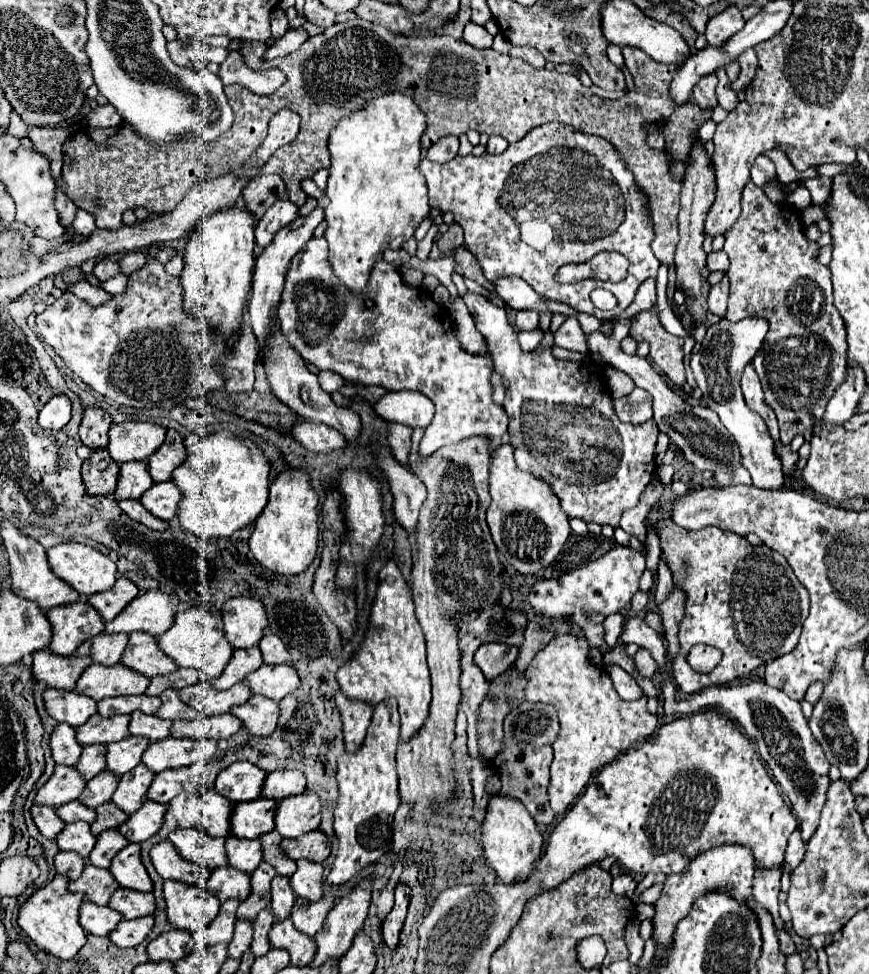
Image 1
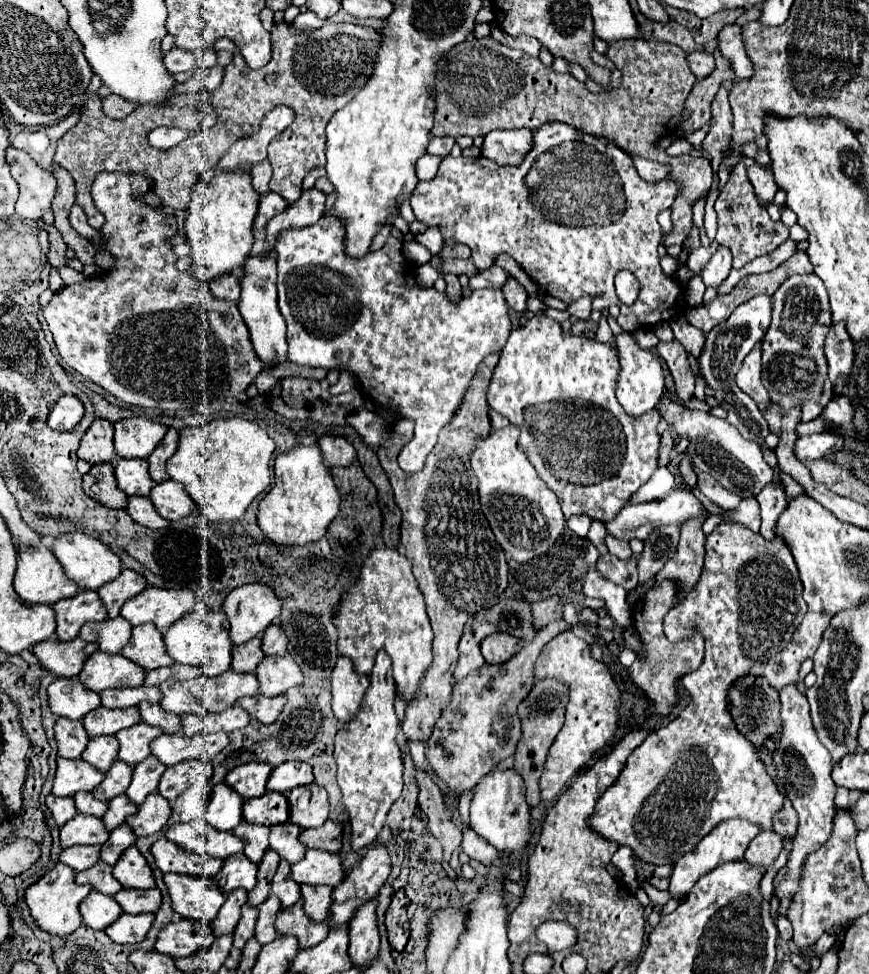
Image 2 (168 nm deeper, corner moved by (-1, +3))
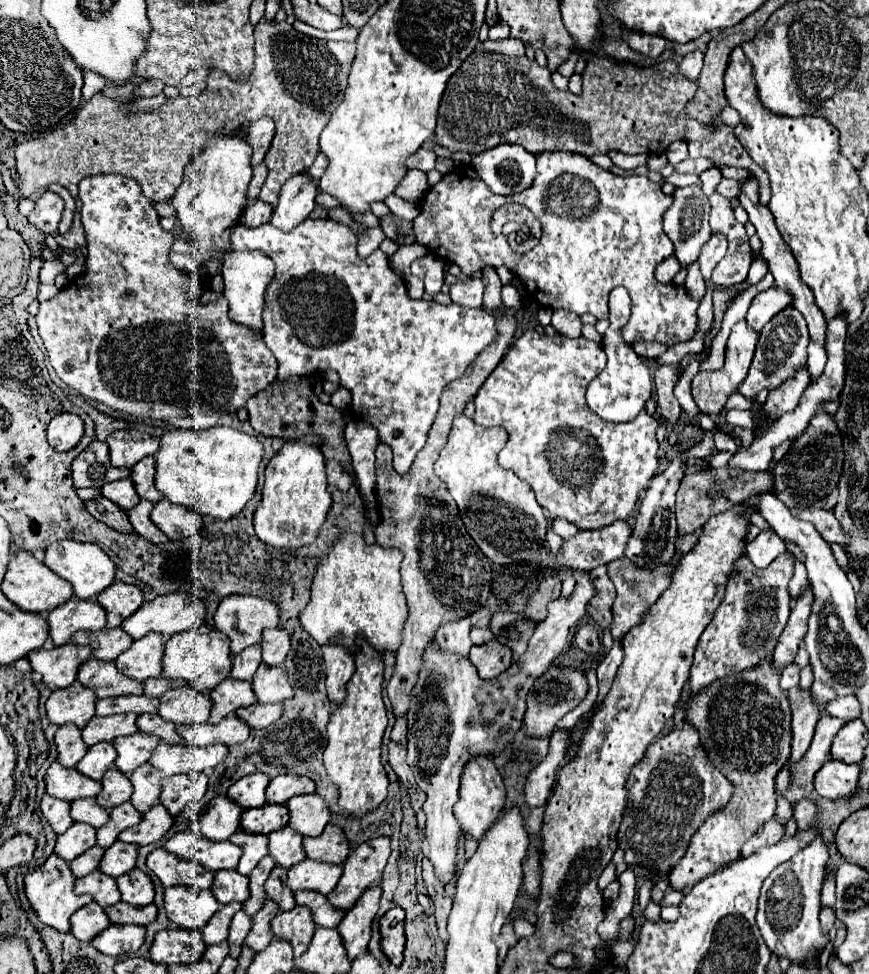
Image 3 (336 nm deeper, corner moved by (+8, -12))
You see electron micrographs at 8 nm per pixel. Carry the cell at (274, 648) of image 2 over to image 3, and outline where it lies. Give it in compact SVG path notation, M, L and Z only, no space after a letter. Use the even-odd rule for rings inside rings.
M272 628L262 634L262 662L280 666L290 650L290 636L282 628Z

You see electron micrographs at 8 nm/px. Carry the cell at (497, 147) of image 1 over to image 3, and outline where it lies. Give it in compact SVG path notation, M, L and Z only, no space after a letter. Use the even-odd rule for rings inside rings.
M500 144L472 158L478 176L494 194L516 194L534 182L536 156L518 144Z

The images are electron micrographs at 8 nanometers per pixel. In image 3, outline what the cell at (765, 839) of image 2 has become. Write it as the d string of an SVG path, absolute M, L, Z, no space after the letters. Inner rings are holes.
M770 818L770 820L768 820L766 824L762 824L762 828L758 828L758 832L742 846L742 856L750 856L750 854L756 852L758 848L772 846L772 844L776 844L782 836L784 836L784 824L778 822L776 818Z

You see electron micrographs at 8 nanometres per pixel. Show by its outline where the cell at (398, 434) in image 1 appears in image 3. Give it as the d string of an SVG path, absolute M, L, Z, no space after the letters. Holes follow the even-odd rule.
M306 376L298 378L298 380L274 380L274 384L270 384L270 388L258 392L256 396L252 396L246 404L246 410L250 414L250 424L252 428L268 438L282 438L282 440L290 440L290 438L298 438L304 434L314 434L320 436L324 444L330 446L344 446L344 418L342 418L342 410L334 408L332 404L322 404L314 390L310 388L310 380Z

